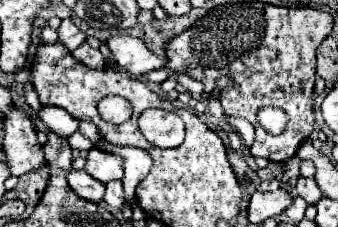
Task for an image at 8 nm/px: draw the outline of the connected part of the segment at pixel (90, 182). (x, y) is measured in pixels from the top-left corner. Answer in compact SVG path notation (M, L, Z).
M72 169L72 173L68 175L68 181L70 181L70 187L72 191L86 199L86 201L92 201L92 203L100 203L102 197L104 197L104 185L100 181L96 181L94 177L88 177L86 171L76 171Z

